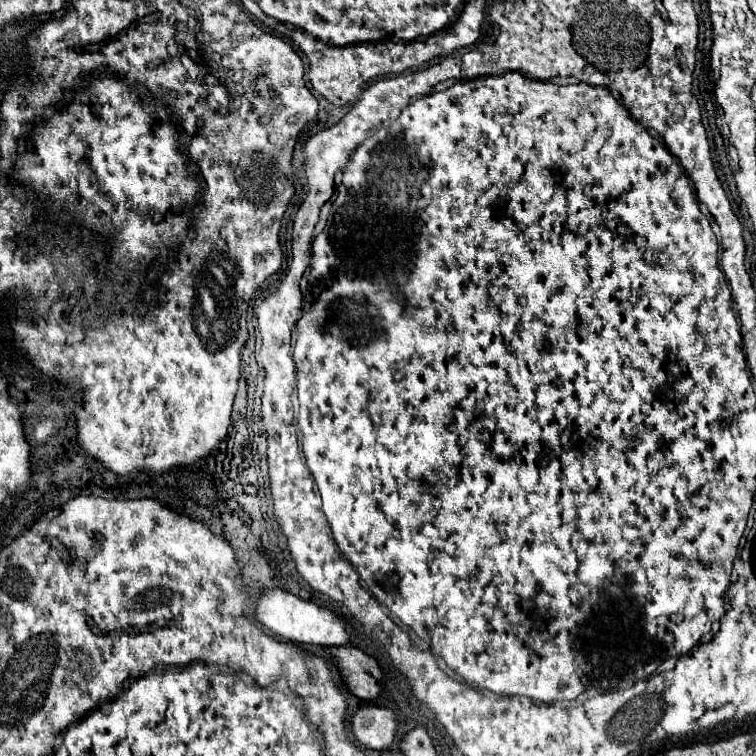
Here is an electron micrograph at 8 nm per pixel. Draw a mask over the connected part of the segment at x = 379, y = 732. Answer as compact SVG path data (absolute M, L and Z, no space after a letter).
M364 704L352 714L350 728L362 746L372 750L386 750L390 748L396 734L396 716L390 708Z

